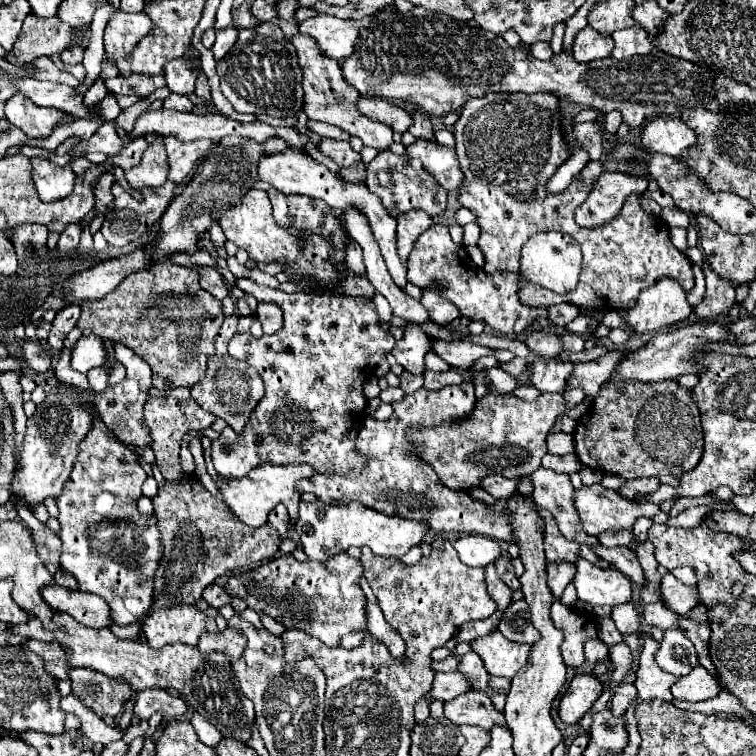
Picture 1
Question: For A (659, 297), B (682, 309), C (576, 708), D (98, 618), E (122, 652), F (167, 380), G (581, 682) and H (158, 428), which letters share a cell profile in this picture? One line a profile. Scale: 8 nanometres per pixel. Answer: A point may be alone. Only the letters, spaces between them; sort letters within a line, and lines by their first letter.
A B
C G
D
E
F
H

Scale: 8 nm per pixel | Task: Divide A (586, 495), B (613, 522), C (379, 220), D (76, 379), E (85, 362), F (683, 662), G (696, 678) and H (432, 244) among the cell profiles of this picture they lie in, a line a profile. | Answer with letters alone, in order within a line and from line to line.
A B
C
D
E
F
G
H

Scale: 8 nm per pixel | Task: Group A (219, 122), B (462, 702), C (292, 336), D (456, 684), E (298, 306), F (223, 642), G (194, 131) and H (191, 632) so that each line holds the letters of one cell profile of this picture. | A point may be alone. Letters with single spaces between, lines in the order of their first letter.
A G
B
C E
D
F
H

